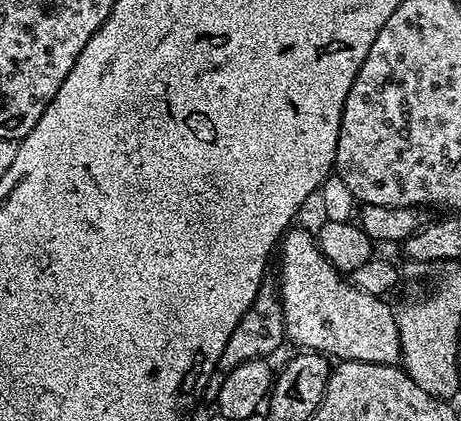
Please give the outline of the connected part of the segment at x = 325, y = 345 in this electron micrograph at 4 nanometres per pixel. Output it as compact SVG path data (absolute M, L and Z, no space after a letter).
M287 230L280 240L280 255L281 251L282 264L278 267L278 279L276 278L277 295L282 300L285 338L290 343L294 342L295 348L303 352L321 352L327 357L347 363L360 361L389 367L401 364L398 316L395 308L392 309L385 303L387 301L385 298L369 295L354 286L343 272L332 265L332 261L328 261L328 257L324 257L324 253L318 248L317 238L308 231Z

